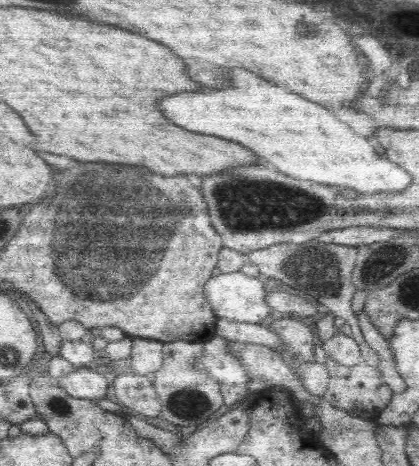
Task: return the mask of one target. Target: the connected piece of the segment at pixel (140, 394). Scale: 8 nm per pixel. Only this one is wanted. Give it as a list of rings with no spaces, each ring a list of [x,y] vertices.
[[[133,371],[121,372],[113,381],[111,397],[137,416],[150,418],[161,414],[162,405],[151,376],[138,375]]]

